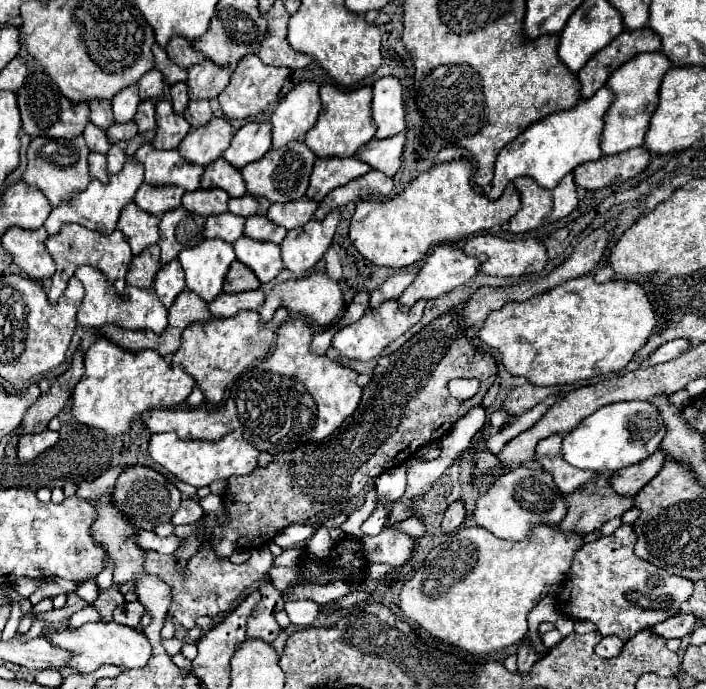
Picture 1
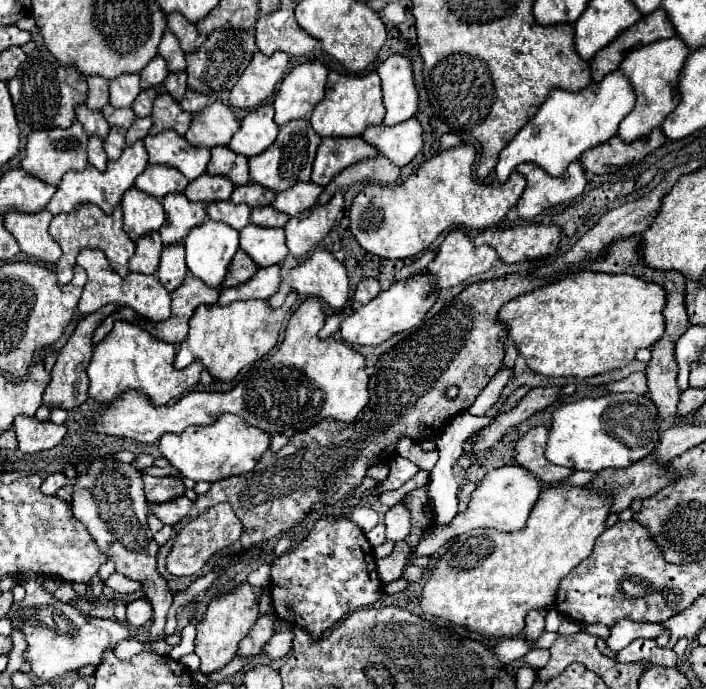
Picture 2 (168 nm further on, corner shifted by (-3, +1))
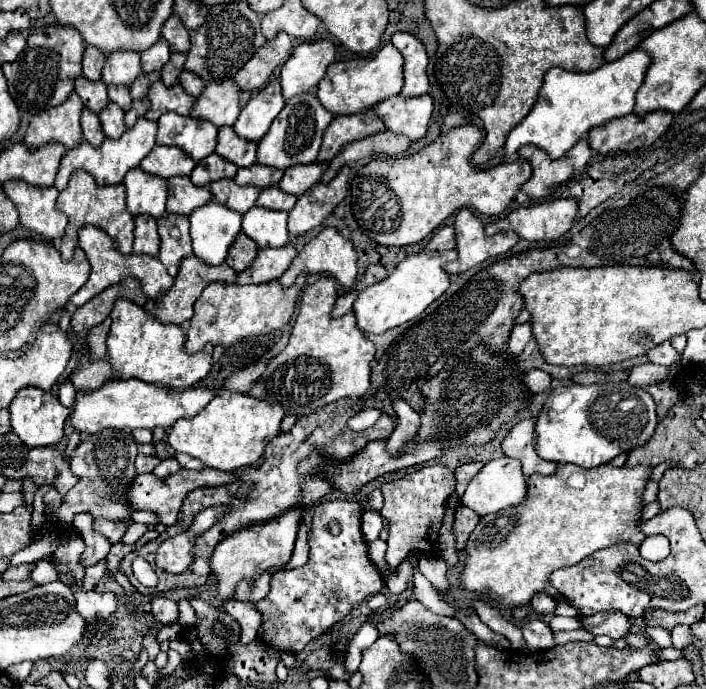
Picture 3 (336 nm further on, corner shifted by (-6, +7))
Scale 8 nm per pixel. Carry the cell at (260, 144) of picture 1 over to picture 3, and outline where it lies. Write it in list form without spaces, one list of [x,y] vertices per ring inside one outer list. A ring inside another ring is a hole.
[[[270,81],[262,91],[256,91],[246,107],[240,111],[238,121],[234,123],[234,131],[242,139],[260,141],[268,133],[282,107],[282,87],[278,81]]]

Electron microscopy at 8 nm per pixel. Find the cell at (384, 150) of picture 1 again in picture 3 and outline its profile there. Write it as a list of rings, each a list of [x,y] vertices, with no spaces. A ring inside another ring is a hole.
[[[398,93],[378,103],[376,115],[384,121],[390,131],[402,133],[410,141],[416,141],[422,139],[428,129],[432,117],[432,97],[426,93],[414,99],[406,99]]]

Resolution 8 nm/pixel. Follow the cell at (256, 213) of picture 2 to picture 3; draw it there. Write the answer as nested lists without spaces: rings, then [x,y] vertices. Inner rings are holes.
[[[266,187],[266,191],[262,191],[258,197],[258,205],[276,209],[276,211],[290,211],[294,207],[296,199],[298,199],[296,195],[284,195],[284,191],[280,187]]]

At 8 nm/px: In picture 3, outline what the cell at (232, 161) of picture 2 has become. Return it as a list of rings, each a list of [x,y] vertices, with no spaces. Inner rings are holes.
[[[220,127],[216,153],[236,163],[238,167],[250,167],[256,163],[256,143],[250,143],[248,139],[238,139],[232,127]]]

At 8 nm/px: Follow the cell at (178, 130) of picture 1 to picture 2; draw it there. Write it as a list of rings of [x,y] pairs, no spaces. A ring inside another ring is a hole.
[[[163,93],[155,99],[151,119],[153,119],[153,127],[149,129],[149,135],[157,135],[163,131],[175,131],[179,135],[185,135],[193,115],[183,111],[181,105],[169,97],[169,93]]]

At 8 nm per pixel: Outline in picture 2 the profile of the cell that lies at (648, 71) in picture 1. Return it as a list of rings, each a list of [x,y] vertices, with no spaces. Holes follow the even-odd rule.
[[[679,37],[655,41],[647,47],[639,47],[639,49],[633,49],[631,53],[627,53],[619,71],[631,81],[633,91],[637,95],[637,103],[635,103],[633,111],[619,125],[619,139],[621,141],[631,143],[631,141],[645,137],[647,133],[657,129],[665,121],[665,117],[677,107],[675,85],[677,85],[679,71],[685,63],[687,55],[689,55],[689,49],[685,47],[685,43]]]

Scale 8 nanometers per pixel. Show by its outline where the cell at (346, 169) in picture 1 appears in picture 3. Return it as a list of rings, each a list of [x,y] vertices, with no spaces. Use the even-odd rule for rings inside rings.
[[[370,107],[370,111],[364,111],[362,115],[334,117],[330,127],[326,127],[326,131],[324,131],[318,161],[328,163],[340,151],[342,145],[364,139],[382,129],[384,129],[384,123],[382,123],[382,119],[378,119],[374,115],[374,107]]]

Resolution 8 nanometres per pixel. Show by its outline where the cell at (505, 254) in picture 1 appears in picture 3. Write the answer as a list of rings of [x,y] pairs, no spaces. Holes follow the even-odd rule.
[[[552,199],[540,205],[514,209],[508,217],[488,223],[486,233],[496,235],[502,231],[516,231],[526,241],[554,241],[570,231],[576,213],[576,199]]]

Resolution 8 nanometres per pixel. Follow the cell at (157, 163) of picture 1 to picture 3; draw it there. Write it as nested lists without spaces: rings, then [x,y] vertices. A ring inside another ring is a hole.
[[[166,113],[158,119],[158,145],[176,145],[184,149],[194,161],[204,159],[216,149],[218,129],[206,119],[184,117],[178,113]]]

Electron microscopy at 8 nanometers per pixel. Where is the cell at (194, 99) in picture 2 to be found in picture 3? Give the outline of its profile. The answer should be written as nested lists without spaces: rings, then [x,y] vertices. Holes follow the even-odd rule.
[[[182,71],[180,73],[180,85],[186,89],[186,93],[190,93],[192,97],[198,97],[204,91],[204,81],[198,79],[198,75],[194,75],[192,71]]]

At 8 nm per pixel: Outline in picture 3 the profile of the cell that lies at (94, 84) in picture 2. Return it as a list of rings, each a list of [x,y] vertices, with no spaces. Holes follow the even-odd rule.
[[[86,45],[84,57],[82,57],[82,69],[84,69],[84,75],[90,81],[98,81],[100,79],[102,67],[104,67],[104,59],[106,59],[106,55],[102,51],[98,51],[96,47]]]

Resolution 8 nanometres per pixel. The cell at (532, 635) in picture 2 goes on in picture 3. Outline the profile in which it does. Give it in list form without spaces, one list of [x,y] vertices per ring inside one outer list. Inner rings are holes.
[[[538,593],[534,595],[534,599],[530,601],[530,607],[536,611],[536,613],[552,613],[556,609],[556,599],[552,595],[546,595],[546,593]]]

